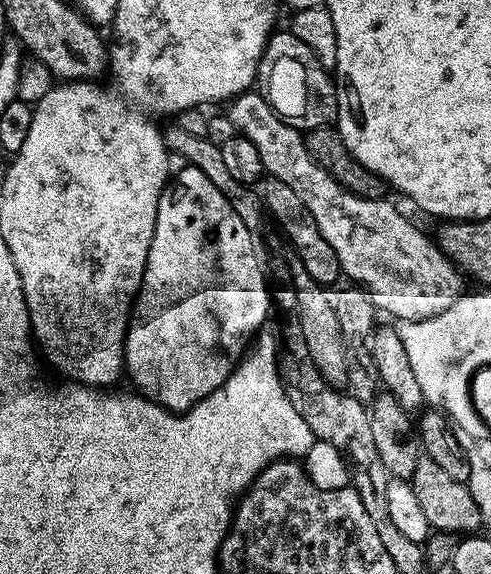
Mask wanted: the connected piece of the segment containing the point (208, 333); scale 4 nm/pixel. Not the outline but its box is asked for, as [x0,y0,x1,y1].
[124,164,272,412]

